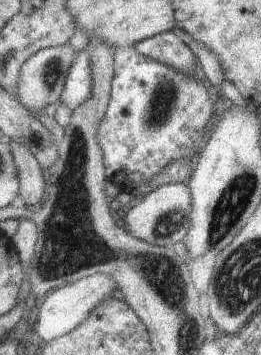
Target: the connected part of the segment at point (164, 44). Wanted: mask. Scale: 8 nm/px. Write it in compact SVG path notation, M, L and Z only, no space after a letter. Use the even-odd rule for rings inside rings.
M172 31L151 36L136 43L134 47L144 57L150 57L158 63L174 67L192 77L196 76L198 63L194 59L194 53Z

